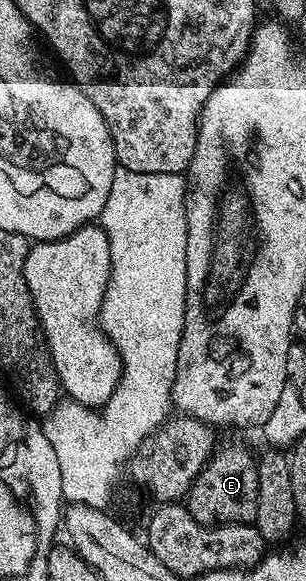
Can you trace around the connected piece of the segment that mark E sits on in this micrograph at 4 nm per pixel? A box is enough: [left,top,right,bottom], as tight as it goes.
[185,446,258,526]

